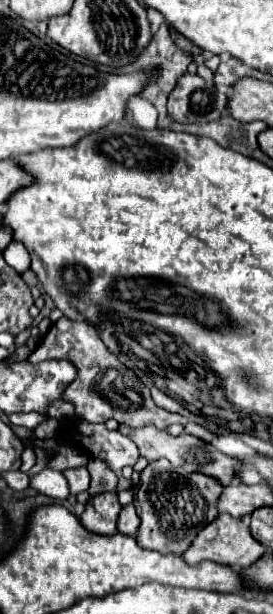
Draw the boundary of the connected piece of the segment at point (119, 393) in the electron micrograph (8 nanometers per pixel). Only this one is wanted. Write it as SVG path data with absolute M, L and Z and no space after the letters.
M61 317L57 323L53 323L39 347L29 355L31 363L41 363L45 359L69 359L75 363L79 373L77 379L63 393L63 399L73 403L77 415L89 423L105 423L107 419L115 419L127 427L153 425L157 429L167 429L173 423L187 423L183 415L171 413L153 403L149 389L139 381L139 377L131 369L119 363L119 359L99 339L91 323L71 321L67 317Z

